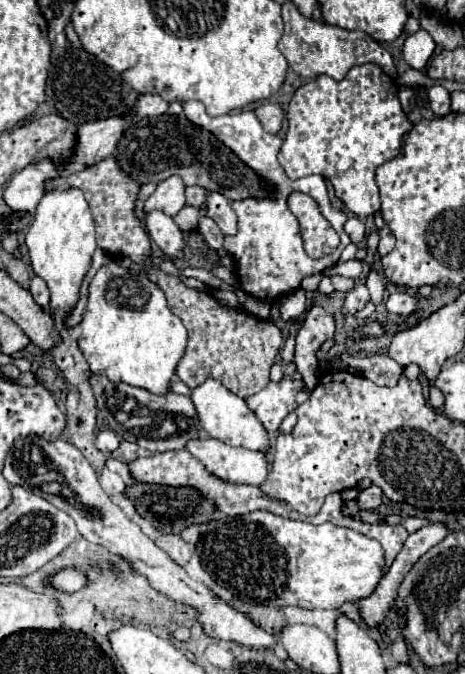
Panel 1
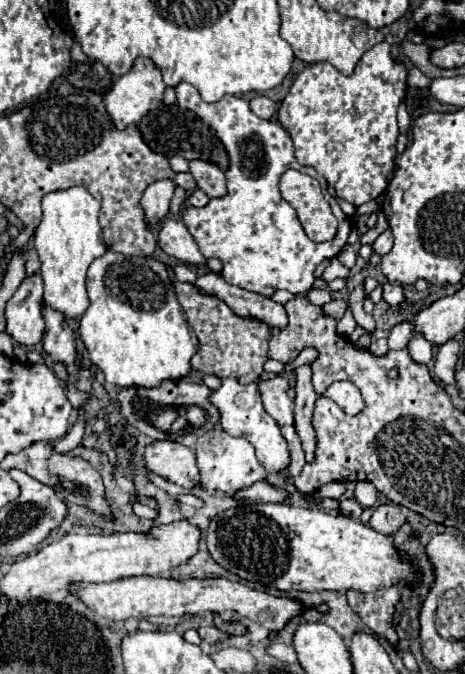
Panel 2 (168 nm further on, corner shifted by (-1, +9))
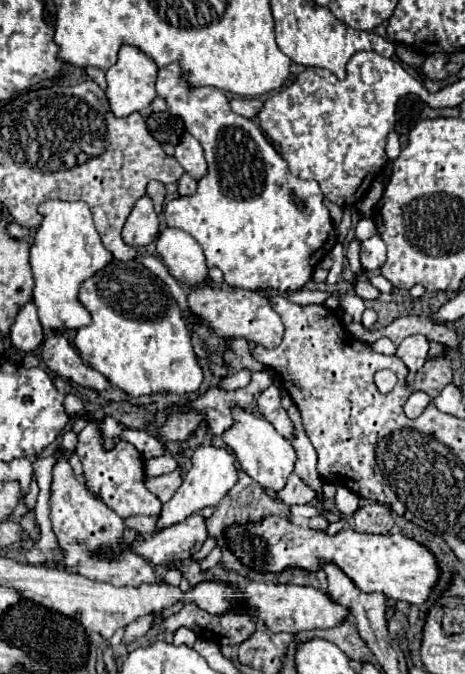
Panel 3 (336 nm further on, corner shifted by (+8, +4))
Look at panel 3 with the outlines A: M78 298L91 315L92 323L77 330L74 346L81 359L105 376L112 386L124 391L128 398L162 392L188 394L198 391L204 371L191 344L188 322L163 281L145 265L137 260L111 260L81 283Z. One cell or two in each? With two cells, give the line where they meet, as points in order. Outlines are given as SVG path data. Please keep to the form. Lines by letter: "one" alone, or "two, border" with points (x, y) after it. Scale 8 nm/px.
A: one

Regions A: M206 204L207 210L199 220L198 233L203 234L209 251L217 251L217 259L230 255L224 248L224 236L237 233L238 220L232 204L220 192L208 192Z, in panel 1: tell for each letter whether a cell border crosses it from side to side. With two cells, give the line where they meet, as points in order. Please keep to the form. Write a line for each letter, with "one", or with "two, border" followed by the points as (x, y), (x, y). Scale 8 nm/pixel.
A: two, border (203, 215), (208, 216), (216, 224), (223, 236)

